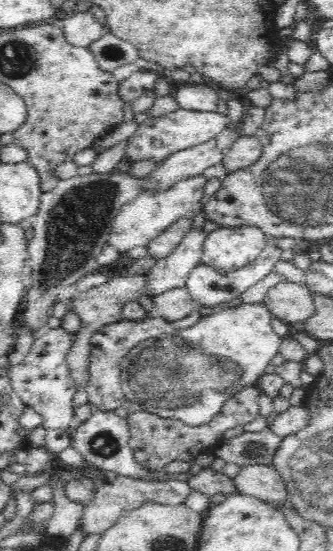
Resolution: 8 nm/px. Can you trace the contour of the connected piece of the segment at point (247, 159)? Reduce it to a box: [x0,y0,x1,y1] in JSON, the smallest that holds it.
[221,135,263,172]

